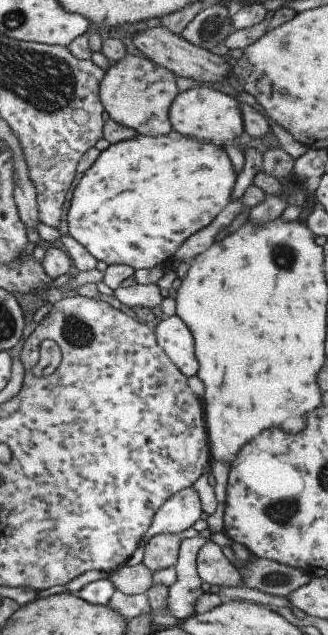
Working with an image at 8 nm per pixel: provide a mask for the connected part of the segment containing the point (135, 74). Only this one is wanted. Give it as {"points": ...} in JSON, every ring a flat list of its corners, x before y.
{"points":[[125,54,104,71,99,84,99,102,113,122,119,126,135,130,139,135,167,136,173,131,169,124,169,106,175,100,179,90,175,84,175,75,148,58]]}

